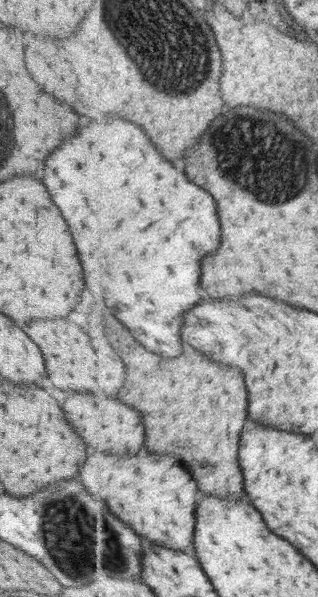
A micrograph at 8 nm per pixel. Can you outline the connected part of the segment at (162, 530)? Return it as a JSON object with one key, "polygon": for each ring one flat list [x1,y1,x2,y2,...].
{"polygon":[[145,453,139,457,117,457,117,455,91,455,81,473,81,483,87,487,95,499,111,499,111,509,113,513,119,515,119,520,127,523,129,527,134,527,143,537,151,541,164,545,167,548,174,548,178,551,185,551,195,556,197,531,197,507,199,507,199,483,193,479,193,475,177,461,173,455,157,455,157,453]]}

